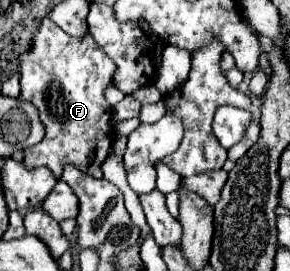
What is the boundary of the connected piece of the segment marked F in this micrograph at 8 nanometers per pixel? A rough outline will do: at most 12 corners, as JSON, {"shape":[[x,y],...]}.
{"shape":[[47,18],[19,58],[45,138],[27,168],[95,178],[115,138],[115,72],[89,32]]}

